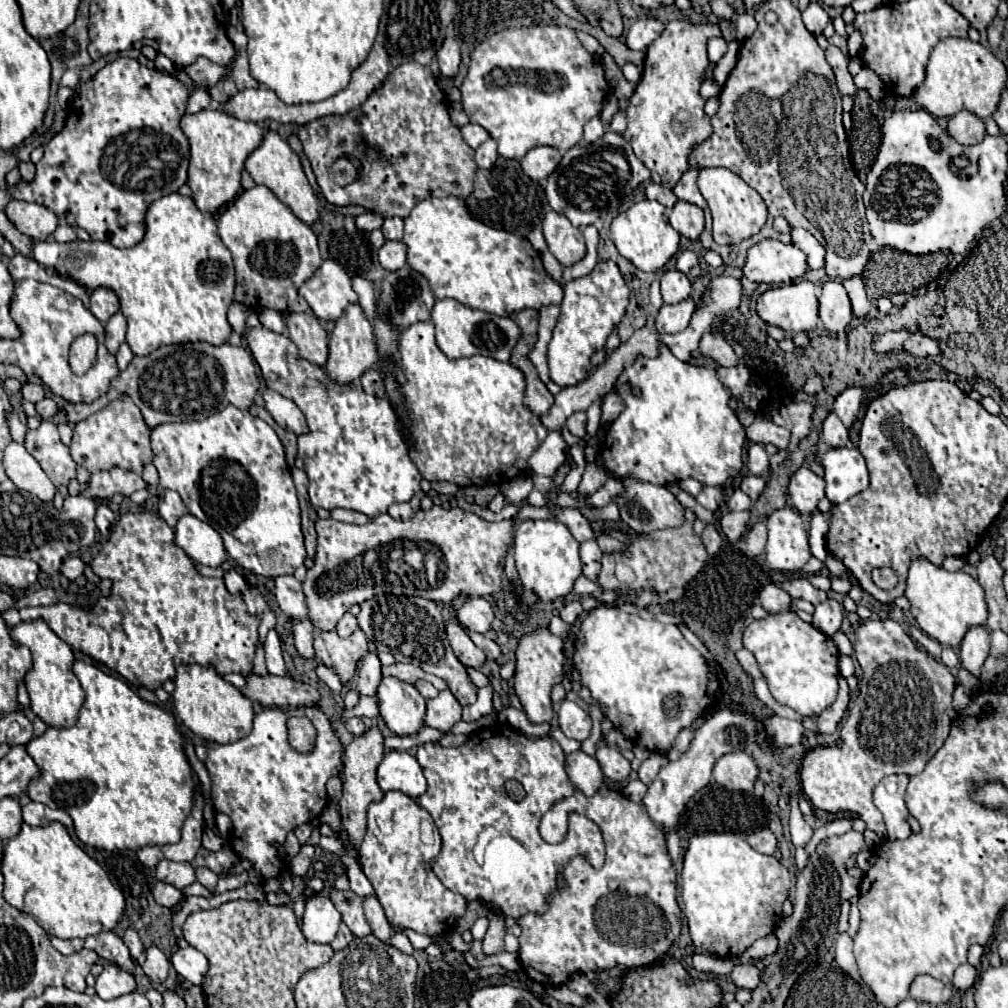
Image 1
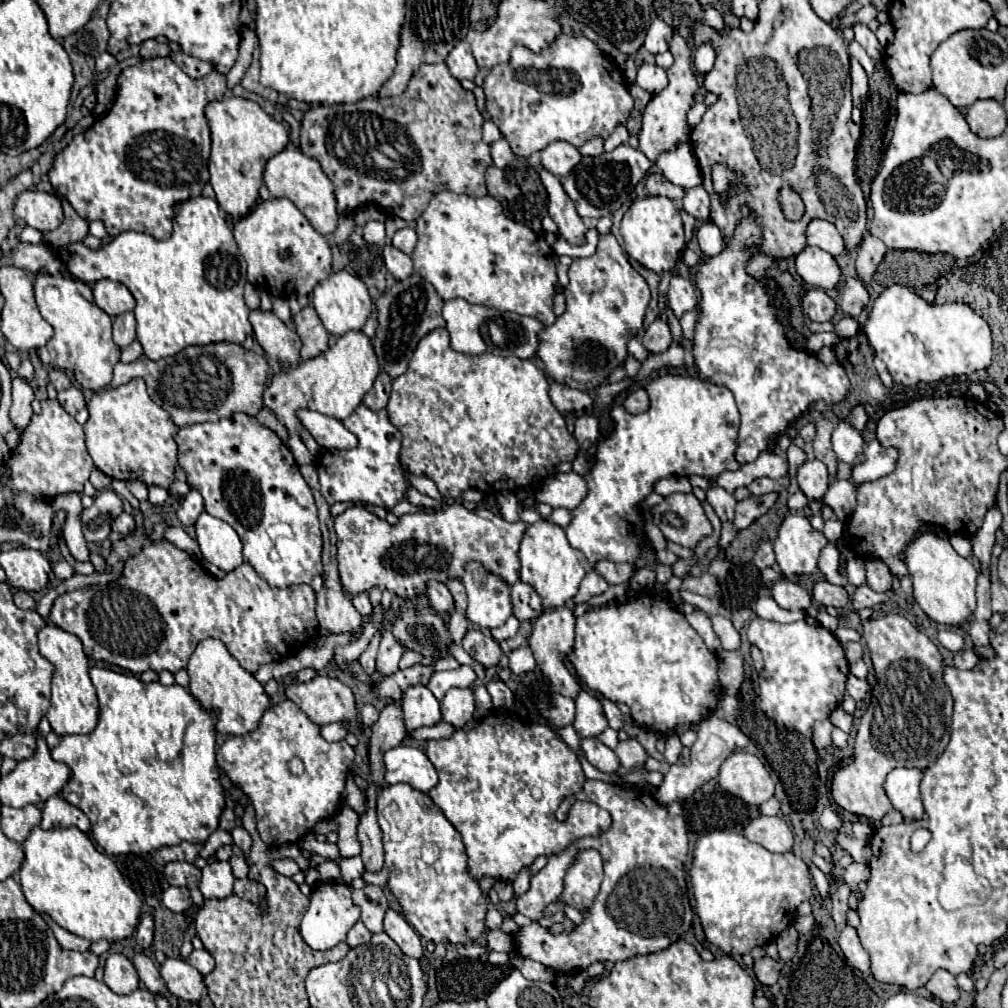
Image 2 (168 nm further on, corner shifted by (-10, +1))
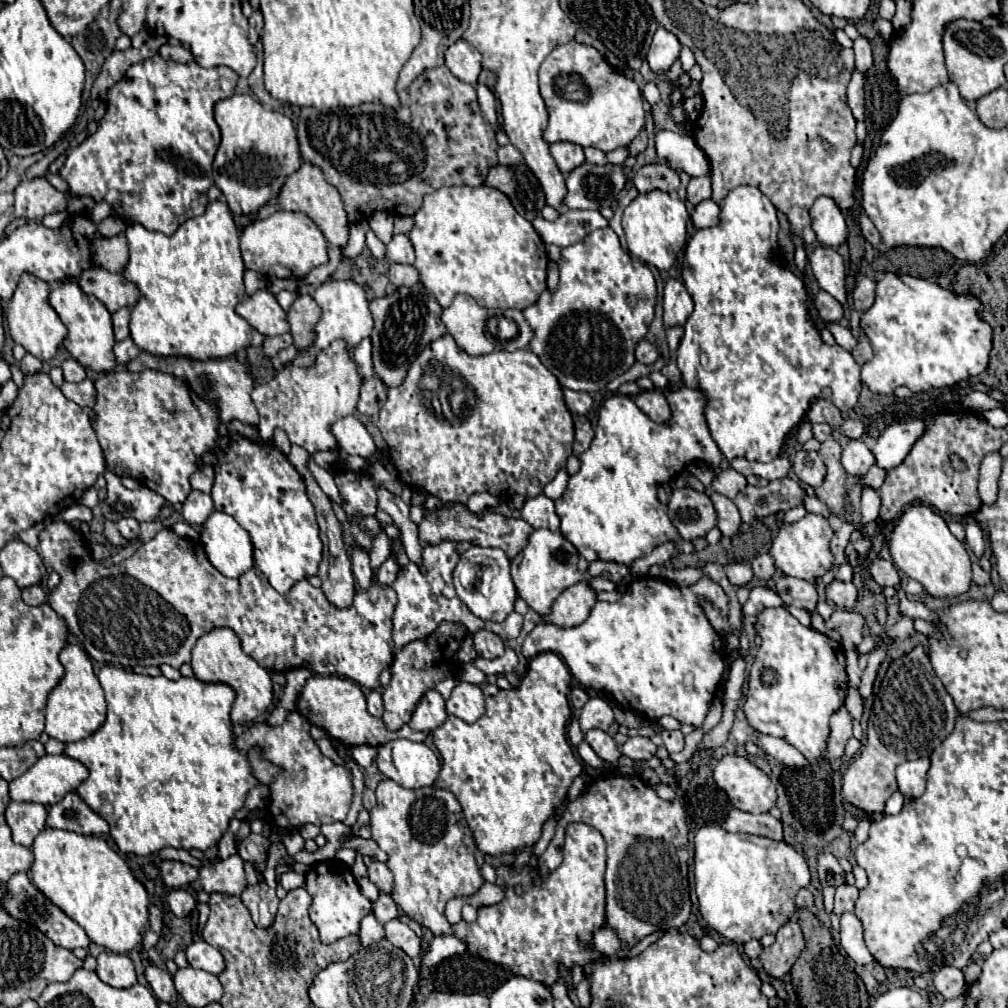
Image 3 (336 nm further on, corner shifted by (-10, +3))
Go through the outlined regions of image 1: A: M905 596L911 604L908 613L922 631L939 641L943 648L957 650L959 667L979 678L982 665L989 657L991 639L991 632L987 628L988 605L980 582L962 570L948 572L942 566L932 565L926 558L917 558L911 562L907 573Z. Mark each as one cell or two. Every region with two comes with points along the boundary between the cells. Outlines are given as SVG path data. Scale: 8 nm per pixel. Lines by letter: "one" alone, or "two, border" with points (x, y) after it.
A: two, border (986, 626), (975, 625), (970, 628), (963, 635), (958, 645), (958, 650)

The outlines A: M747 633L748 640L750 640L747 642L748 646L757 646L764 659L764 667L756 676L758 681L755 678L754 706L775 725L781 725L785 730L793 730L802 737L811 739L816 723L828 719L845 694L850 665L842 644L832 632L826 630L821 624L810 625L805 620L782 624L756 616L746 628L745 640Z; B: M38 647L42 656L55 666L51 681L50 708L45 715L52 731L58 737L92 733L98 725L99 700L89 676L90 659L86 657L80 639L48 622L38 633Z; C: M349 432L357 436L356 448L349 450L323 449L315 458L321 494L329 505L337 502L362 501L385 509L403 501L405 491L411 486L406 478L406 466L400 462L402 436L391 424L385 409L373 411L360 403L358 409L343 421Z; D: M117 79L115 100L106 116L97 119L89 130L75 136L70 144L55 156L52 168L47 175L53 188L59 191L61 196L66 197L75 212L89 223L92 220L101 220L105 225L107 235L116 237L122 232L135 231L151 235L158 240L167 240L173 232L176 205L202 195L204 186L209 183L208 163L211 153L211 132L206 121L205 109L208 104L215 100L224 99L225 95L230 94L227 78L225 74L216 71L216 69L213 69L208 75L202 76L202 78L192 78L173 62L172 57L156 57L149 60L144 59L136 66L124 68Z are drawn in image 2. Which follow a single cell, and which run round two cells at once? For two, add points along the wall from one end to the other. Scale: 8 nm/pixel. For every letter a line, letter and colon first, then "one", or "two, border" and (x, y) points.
A: one
B: one
C: one
D: one

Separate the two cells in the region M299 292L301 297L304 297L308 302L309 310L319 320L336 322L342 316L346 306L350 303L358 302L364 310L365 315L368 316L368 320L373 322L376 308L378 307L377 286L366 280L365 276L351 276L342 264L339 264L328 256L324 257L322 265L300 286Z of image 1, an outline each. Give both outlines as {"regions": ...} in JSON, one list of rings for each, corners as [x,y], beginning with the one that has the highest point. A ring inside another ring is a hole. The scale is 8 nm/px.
{"regions":[[[[328,256],[324,257],[322,265],[300,286],[299,292],[317,319],[331,322],[336,322],[344,308],[358,302],[359,298],[352,289],[349,272]]],[[[355,275],[351,276],[352,289],[358,294],[358,303],[364,310],[368,320],[373,322],[375,317],[377,304],[377,286],[365,279],[365,276]]]]}

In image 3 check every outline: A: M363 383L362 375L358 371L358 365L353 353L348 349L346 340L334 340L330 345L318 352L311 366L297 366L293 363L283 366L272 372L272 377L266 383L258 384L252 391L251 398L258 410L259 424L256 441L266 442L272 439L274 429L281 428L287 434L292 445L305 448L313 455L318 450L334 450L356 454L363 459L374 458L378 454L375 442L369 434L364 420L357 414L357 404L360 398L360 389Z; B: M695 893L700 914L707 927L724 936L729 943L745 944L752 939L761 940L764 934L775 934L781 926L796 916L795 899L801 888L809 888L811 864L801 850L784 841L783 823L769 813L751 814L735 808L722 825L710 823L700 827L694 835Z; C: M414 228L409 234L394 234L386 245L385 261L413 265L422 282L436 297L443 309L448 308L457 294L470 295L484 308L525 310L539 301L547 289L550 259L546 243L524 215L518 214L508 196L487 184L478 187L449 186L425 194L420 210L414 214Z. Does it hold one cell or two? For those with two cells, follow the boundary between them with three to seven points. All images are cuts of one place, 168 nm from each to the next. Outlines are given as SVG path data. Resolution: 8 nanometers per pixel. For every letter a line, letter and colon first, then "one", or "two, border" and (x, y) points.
A: two, border (356, 414), (340, 417), (328, 428), (337, 448)
B: two, border (720, 825), (728, 831), (752, 833), (783, 841)
C: two, border (407, 234), (413, 246), (413, 264)

